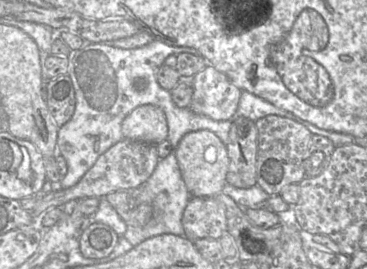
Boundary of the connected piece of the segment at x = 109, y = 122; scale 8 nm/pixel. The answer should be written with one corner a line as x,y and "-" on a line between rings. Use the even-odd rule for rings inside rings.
153,40
134,49
123,49
103,43
85,43
81,49
71,50
67,74
75,90
76,106
72,118
59,128
57,137
57,153
64,157
67,173
58,183
46,180
42,193
68,189
78,183
99,156
124,139
122,122
141,105
152,104
165,113
168,125
167,141
173,147
177,147
185,134
199,130
209,130
227,144
232,121
216,121
198,115
190,108
179,108
173,102
170,91
163,89
157,82
157,71
165,59
180,53
199,54
192,47
173,46
160,40
-
136,78
145,78
148,81
144,91
135,88

